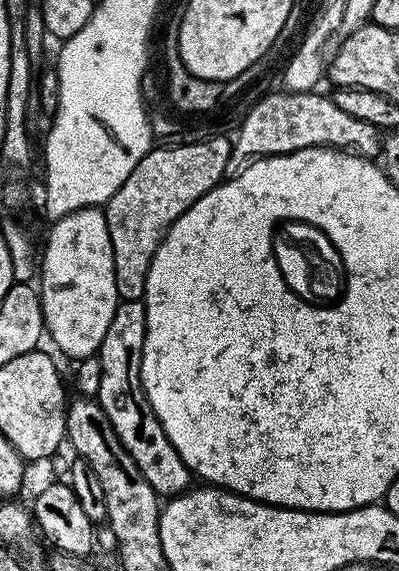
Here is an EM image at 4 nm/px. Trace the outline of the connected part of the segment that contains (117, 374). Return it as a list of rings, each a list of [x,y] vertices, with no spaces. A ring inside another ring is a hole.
[[[120,300],[114,310],[114,318],[101,342],[98,355],[102,362],[102,386],[98,386],[95,399],[102,406],[118,442],[126,446],[126,454],[134,458],[134,466],[142,470],[142,478],[150,482],[152,489],[161,498],[178,496],[189,491],[194,474],[182,462],[178,450],[166,438],[158,414],[150,406],[142,386],[142,354],[146,342],[146,310],[143,300]]]

